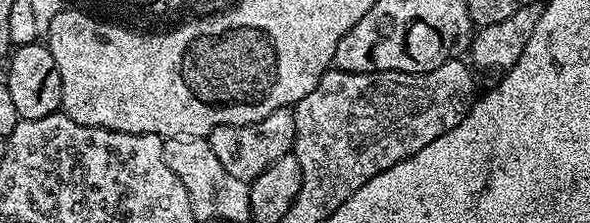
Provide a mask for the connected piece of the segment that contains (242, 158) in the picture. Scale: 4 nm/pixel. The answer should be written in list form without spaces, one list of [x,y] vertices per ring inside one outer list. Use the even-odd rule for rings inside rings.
[[[293,108],[277,109],[272,111],[264,119],[256,123],[247,125],[221,125],[212,130],[209,135],[210,146],[216,154],[216,159],[236,179],[247,183],[256,179],[262,171],[268,171],[276,159],[280,159],[284,154],[291,152],[294,148],[294,136],[296,135],[296,119]]]

